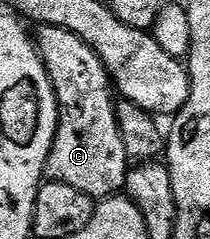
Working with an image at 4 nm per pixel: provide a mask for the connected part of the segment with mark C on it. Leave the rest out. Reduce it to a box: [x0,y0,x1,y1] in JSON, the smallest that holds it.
[35,26,131,200]

